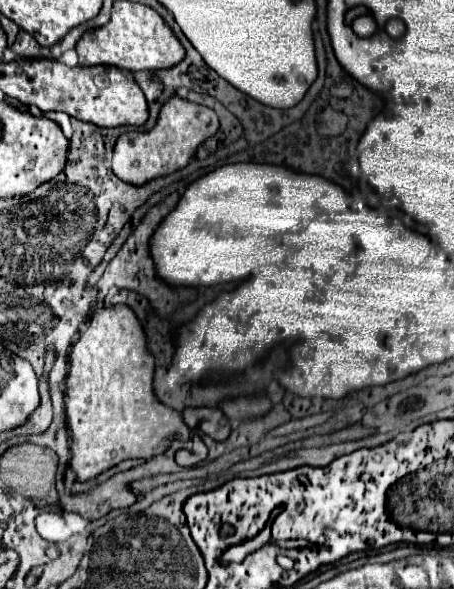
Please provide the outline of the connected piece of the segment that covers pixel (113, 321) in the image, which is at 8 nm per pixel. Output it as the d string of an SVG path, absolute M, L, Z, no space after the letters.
M97 305L87 323L85 333L71 347L69 353L69 375L65 379L65 413L67 429L71 437L71 459L69 469L77 475L77 481L89 481L103 471L115 467L125 459L151 459L165 453L173 439L187 441L189 427L185 425L181 413L165 407L157 401L153 393L153 355L147 349L145 331L127 305L103 307Z

